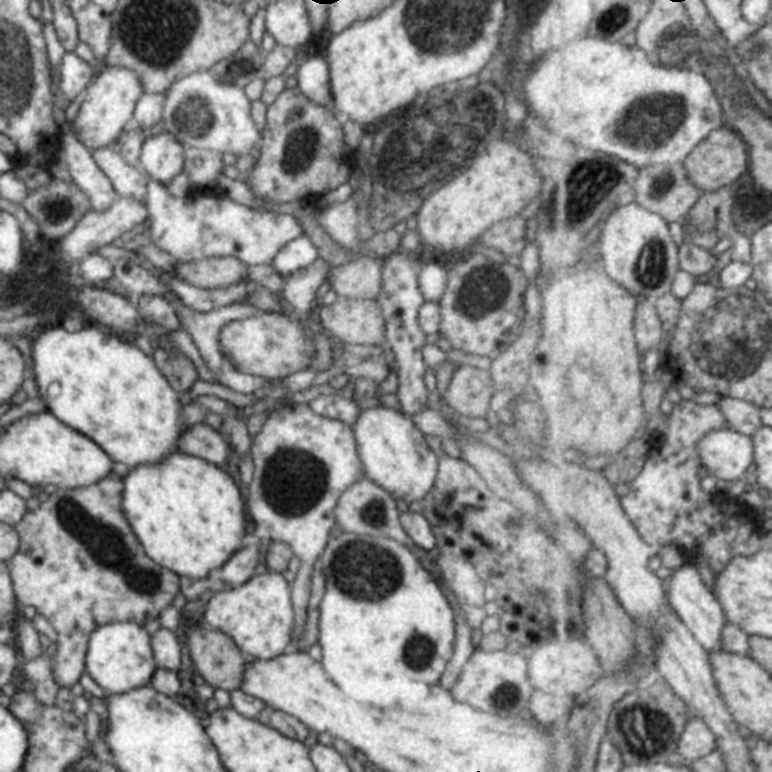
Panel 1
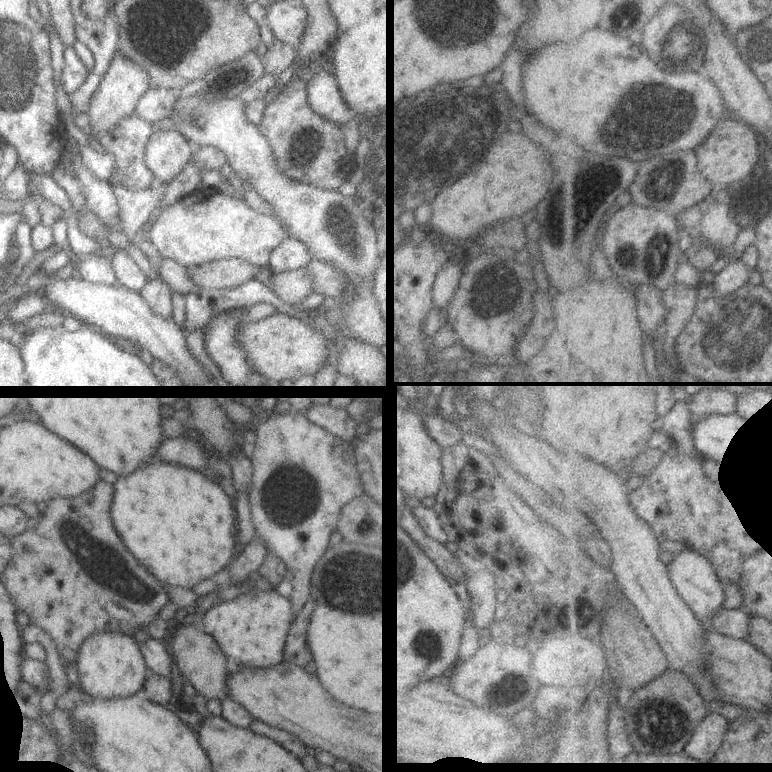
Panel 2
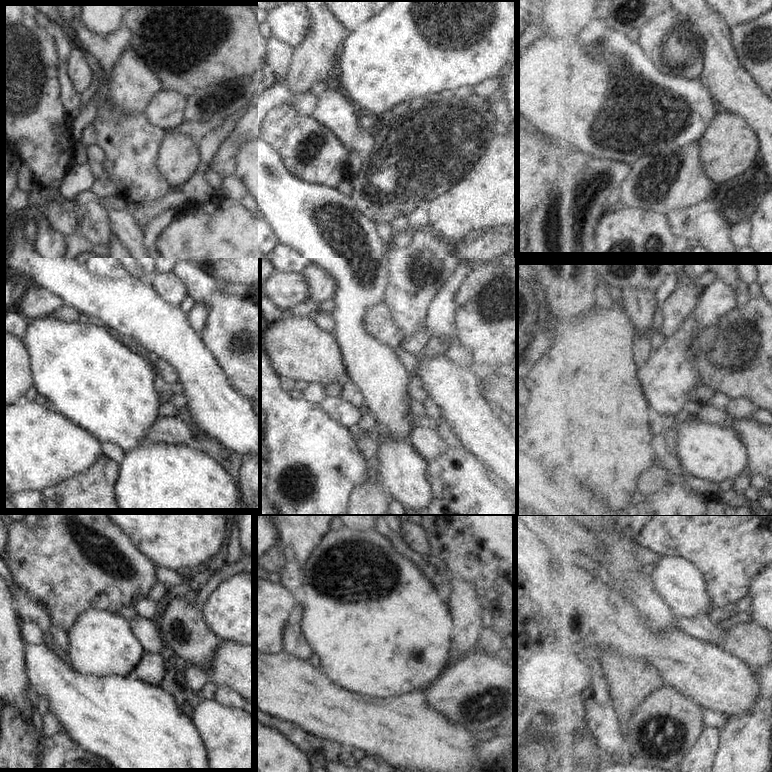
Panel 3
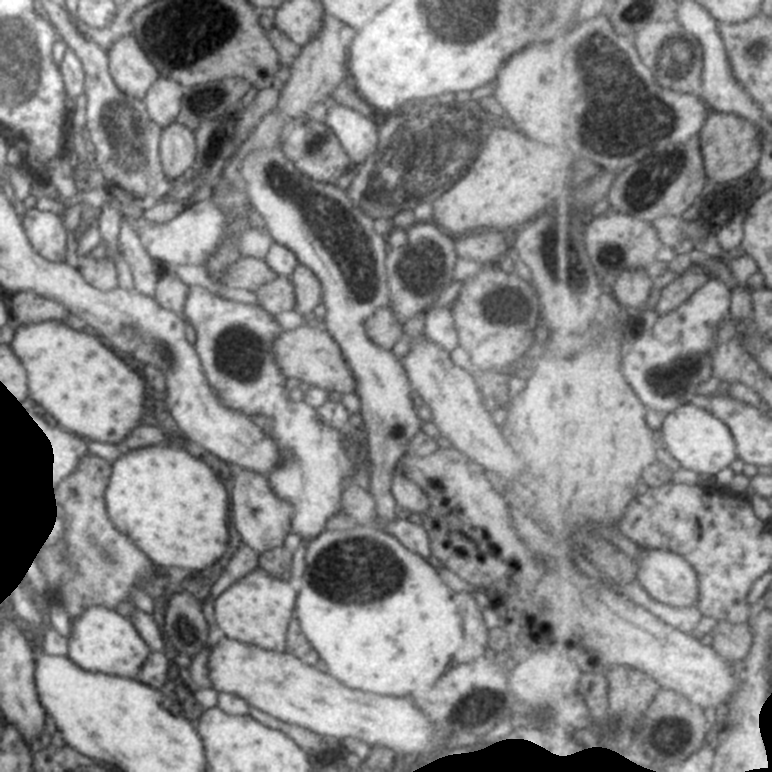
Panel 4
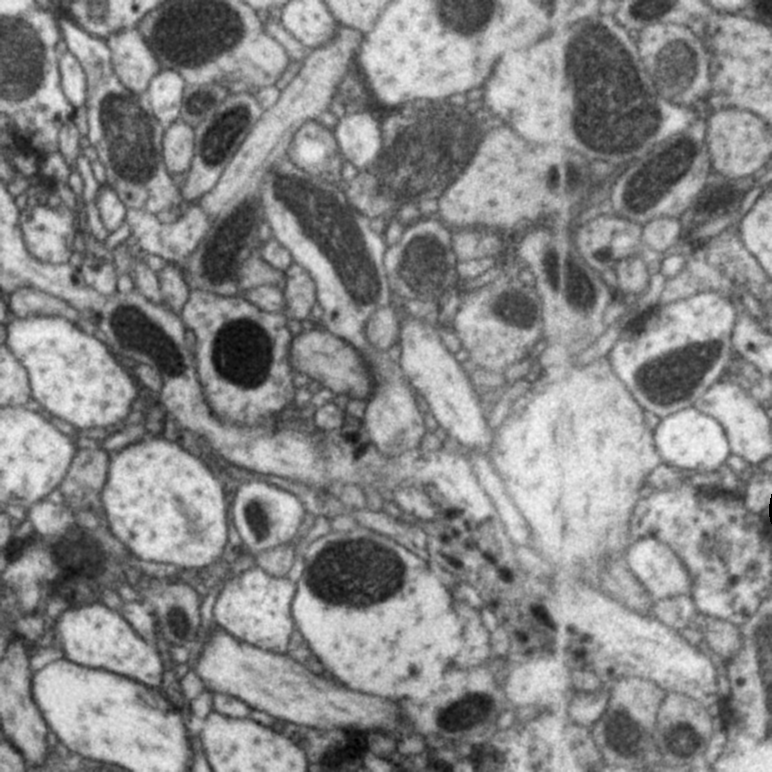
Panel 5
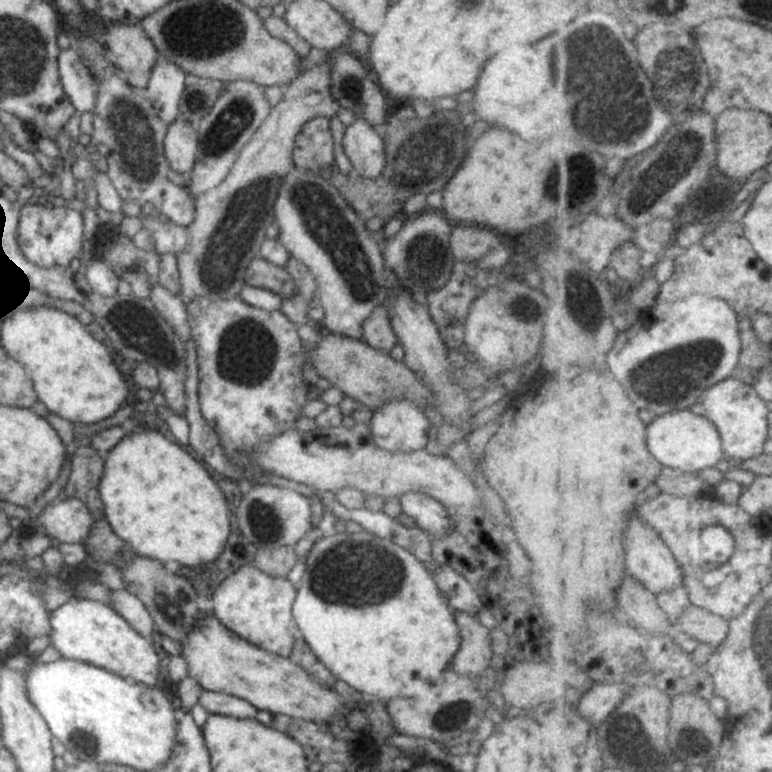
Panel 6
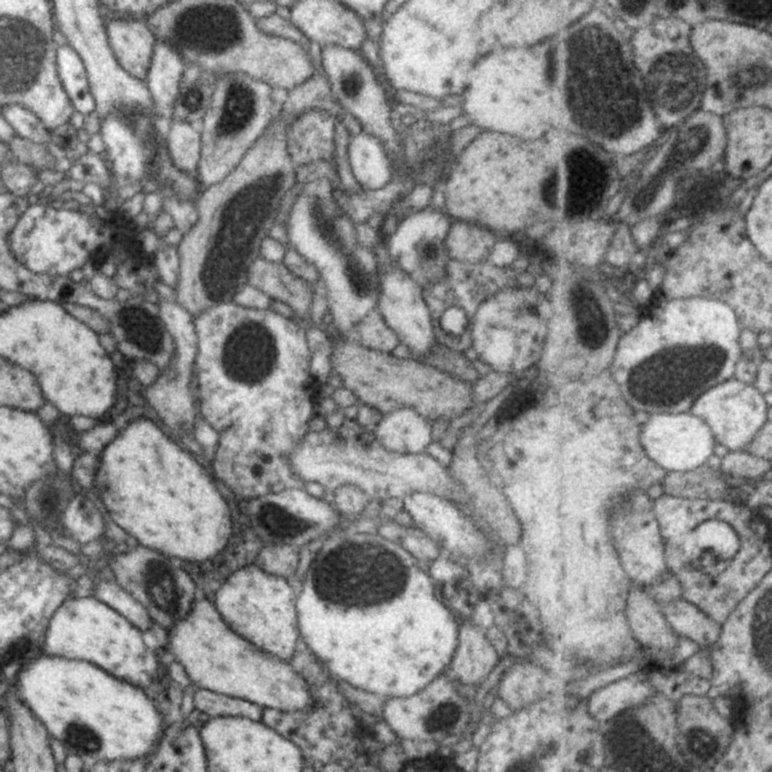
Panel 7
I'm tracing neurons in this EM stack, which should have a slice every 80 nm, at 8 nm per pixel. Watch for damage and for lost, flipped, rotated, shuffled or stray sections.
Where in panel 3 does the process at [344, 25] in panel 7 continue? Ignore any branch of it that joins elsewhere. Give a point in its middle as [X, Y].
[290, 22]

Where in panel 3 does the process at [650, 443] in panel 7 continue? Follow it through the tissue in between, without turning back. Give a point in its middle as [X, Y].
[714, 453]

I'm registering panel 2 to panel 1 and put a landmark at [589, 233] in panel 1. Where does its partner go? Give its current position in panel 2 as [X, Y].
[596, 228]

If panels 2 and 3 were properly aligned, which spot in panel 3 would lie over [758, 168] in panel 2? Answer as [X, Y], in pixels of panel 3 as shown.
[756, 167]

